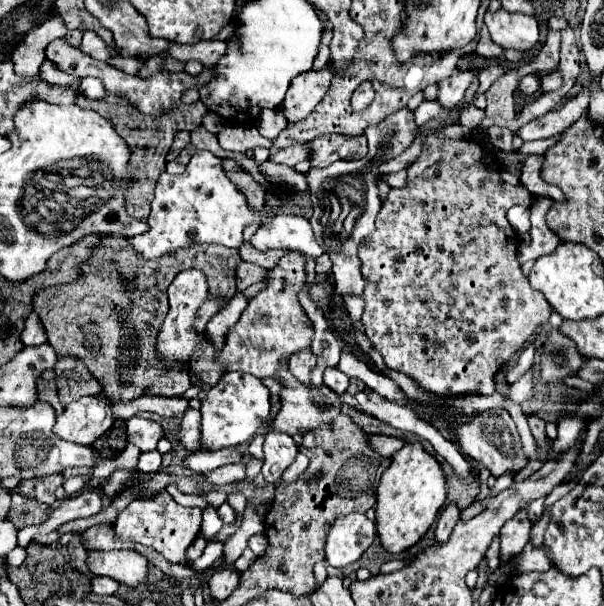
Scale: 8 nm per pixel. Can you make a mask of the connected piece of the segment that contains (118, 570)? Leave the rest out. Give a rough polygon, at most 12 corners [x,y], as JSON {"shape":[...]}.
{"shape":[[93,550],[91,574],[143,584],[149,560],[135,550]]}

